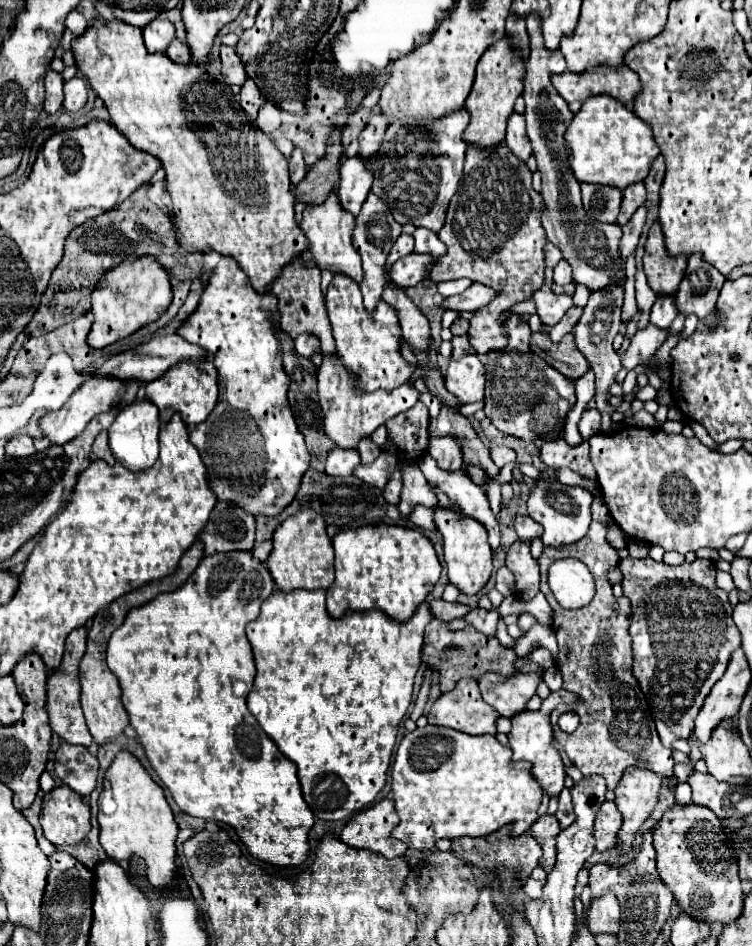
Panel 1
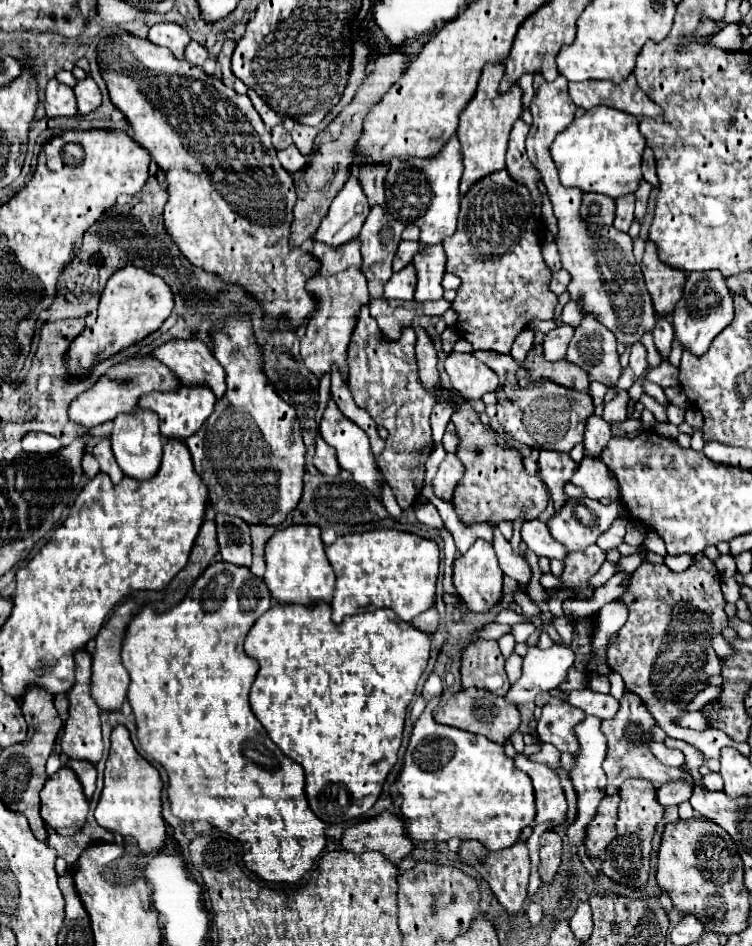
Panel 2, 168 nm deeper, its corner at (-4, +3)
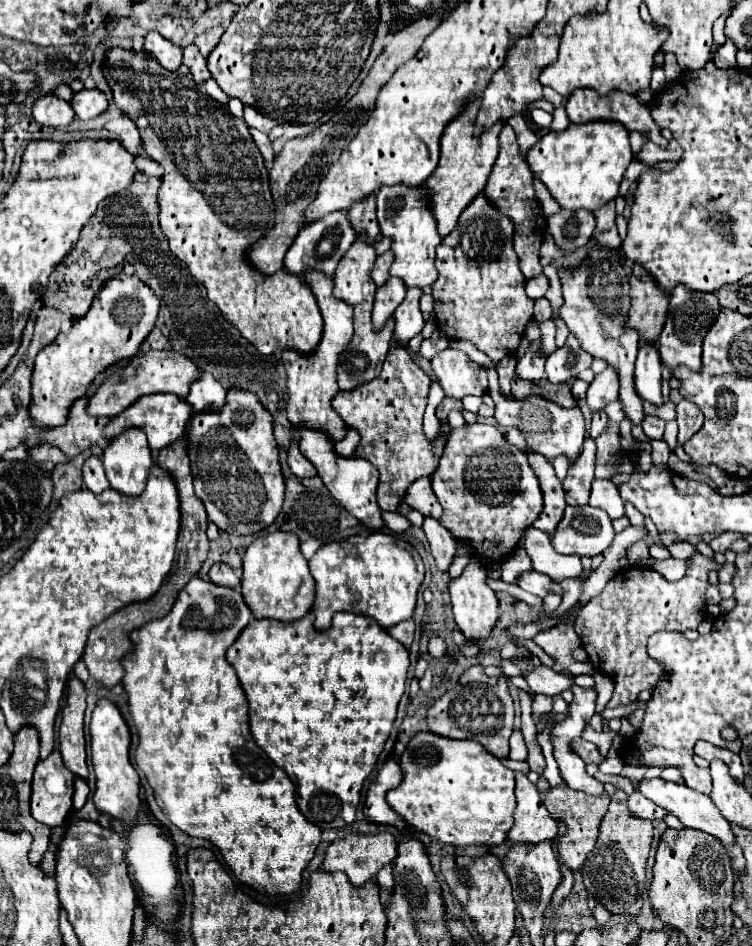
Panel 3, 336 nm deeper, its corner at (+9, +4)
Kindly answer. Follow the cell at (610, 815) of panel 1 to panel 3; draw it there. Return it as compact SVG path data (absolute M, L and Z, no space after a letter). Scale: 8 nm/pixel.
M565 783L551 787L547 793L541 793L543 797L543 805L547 807L547 811L551 813L551 817L555 821L563 821L567 825L565 833L561 837L557 837L557 857L571 869L579 869L585 861L585 857L591 853L591 849L595 847L597 841L597 831L599 831L599 821L601 817L607 813L609 807L609 795L587 795L587 793L579 793L569 789Z

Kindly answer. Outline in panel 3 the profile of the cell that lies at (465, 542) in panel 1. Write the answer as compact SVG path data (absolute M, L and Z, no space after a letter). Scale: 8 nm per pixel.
M471 557L469 565L465 567L463 575L457 579L451 579L449 583L449 591L451 591L451 605L453 605L453 615L455 615L455 623L457 629L471 641L481 641L487 639L491 629L497 623L499 617L499 603L495 597L495 591L485 583L487 579L487 571L481 565L479 559Z

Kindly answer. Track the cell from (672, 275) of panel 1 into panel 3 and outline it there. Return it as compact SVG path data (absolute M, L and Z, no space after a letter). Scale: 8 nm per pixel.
M639 265L633 267L633 275L629 279L631 291L631 309L627 317L627 327L635 329L639 337L647 343L657 343L659 333L667 319L669 309L669 297L655 285L649 273L641 269Z

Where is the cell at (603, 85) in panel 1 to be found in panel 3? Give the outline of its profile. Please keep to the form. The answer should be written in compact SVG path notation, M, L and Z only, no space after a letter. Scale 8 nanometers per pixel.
M577 89L571 99L567 99L565 103L567 107L567 115L573 123L589 123L589 121L617 121L621 123L627 131L639 131L643 135L649 137L649 141L653 141L655 145L659 145L661 149L667 149L667 139L661 135L659 125L655 123L655 119L651 117L651 111L647 109L647 105L643 105L637 97L629 97L623 91L611 91L607 97L599 97L593 89Z

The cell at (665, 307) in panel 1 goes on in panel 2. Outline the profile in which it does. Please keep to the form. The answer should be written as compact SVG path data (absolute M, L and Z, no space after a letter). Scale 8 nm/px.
M658 318L652 334L654 334L654 344L656 344L658 352L660 352L664 358L668 358L668 354L670 354L670 342L672 342L672 338L674 338L674 330L672 330L670 320L668 320L668 318Z

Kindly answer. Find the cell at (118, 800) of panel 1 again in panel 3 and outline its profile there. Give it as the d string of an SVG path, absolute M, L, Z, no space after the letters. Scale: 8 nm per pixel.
M99 699L97 707L93 709L89 733L91 733L91 763L97 775L97 791L93 795L95 807L101 813L131 823L137 817L139 807L139 775L129 761L131 731L119 707L109 699Z

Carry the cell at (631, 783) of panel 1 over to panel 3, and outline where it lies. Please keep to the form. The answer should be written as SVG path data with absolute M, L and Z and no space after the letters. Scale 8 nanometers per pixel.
M617 791L611 799L607 815L601 821L595 849L587 855L581 867L583 885L587 893L595 901L599 901L609 913L623 917L639 915L645 893L645 865L649 857L651 839L653 823L633 817L627 809L627 795L623 791Z

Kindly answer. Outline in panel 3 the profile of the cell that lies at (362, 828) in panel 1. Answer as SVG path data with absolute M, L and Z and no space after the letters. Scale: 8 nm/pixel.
M377 833L377 835L347 835L335 843L329 845L327 855L323 859L325 871L343 871L351 885L365 885L367 881L373 881L377 871L385 865L389 865L397 857L397 841L391 833Z

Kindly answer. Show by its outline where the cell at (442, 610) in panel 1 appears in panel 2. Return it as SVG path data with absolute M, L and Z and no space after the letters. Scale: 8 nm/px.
M436 608L426 610L426 612L424 612L422 616L418 616L412 624L414 624L414 628L418 628L418 630L428 630L428 632L434 632L434 630L438 628L438 624L440 624L438 610L436 610Z

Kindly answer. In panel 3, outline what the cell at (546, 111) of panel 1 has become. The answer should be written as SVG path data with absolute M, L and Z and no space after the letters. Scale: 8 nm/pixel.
M589 247L589 259L585 265L575 271L561 271L561 285L563 285L563 297L565 303L561 307L561 319L567 323L569 331L579 339L581 347L591 353L595 359L607 361L609 367L617 369L619 373L619 401L623 405L625 417L631 421L631 425L641 425L645 413L643 413L643 401L639 401L639 395L633 387L633 365L639 349L639 335L633 333L633 329L625 329L627 311L631 305L629 293L629 281L625 277L625 271L619 267L617 259L609 251L601 251L597 247Z

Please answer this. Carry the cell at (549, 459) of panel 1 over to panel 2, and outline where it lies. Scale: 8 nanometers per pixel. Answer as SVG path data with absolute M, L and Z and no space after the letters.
M540 450L538 466L540 466L540 476L546 482L546 486L550 490L550 496L554 500L554 508L558 510L568 498L560 490L570 480L574 470L578 468L578 462L574 462L570 458L570 454L560 454L556 450Z

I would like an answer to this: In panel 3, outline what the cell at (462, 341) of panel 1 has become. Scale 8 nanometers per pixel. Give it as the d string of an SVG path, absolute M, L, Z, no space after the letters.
M489 369L487 373L489 373L489 395L495 401L495 419L499 421L499 425L517 427L525 435L529 447L537 453L543 453L547 459L565 455L569 461L575 461L575 457L579 457L579 449L583 449L585 441L585 421L579 407L563 409L547 399L525 399L525 401L517 401L513 397L505 399L499 393L497 371Z

